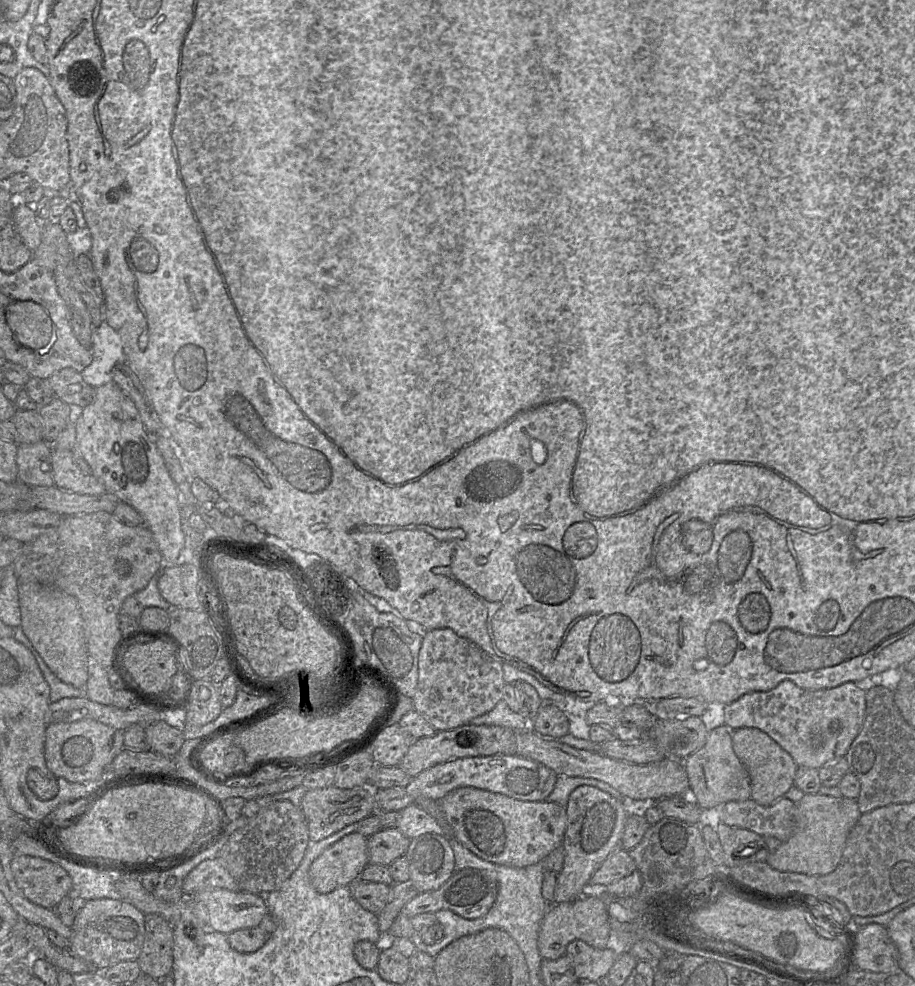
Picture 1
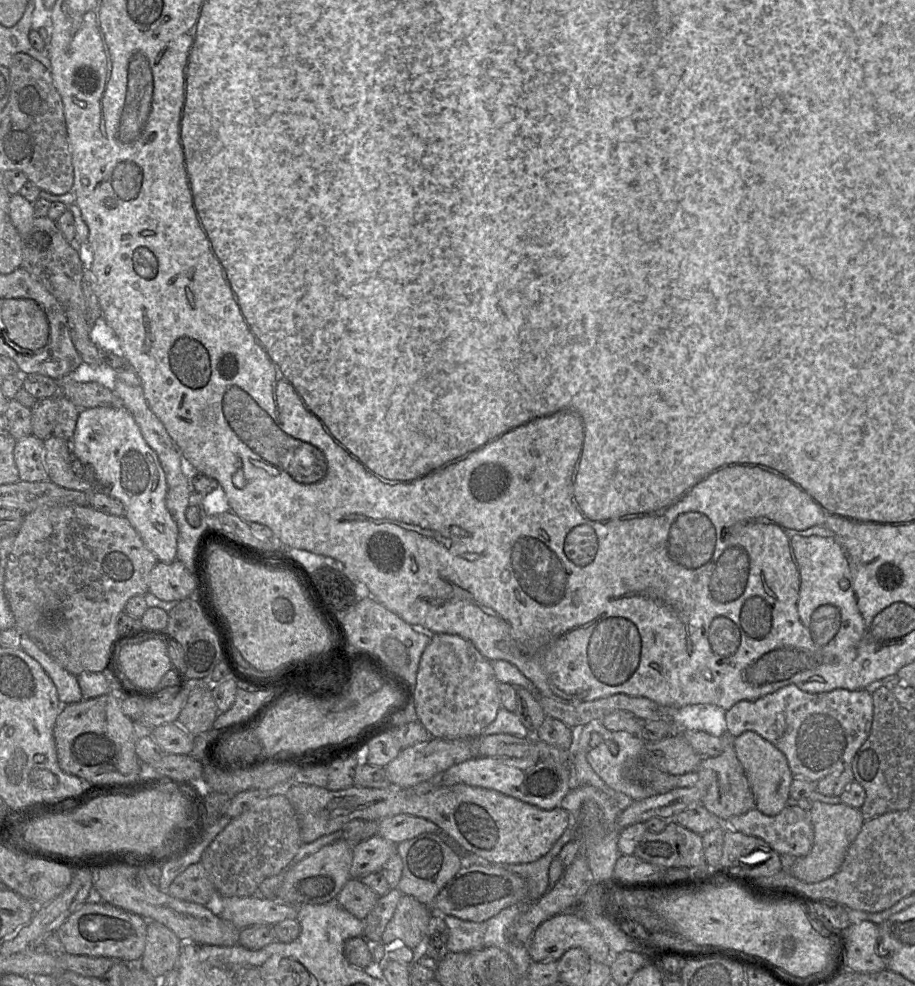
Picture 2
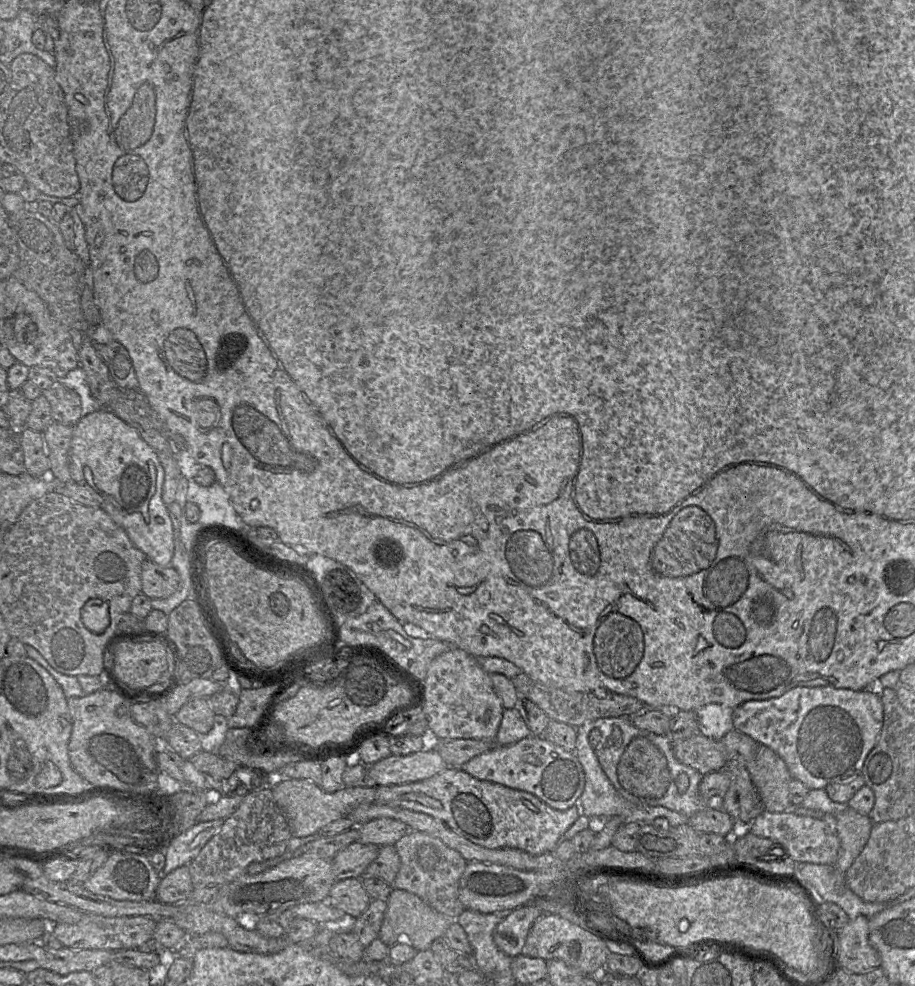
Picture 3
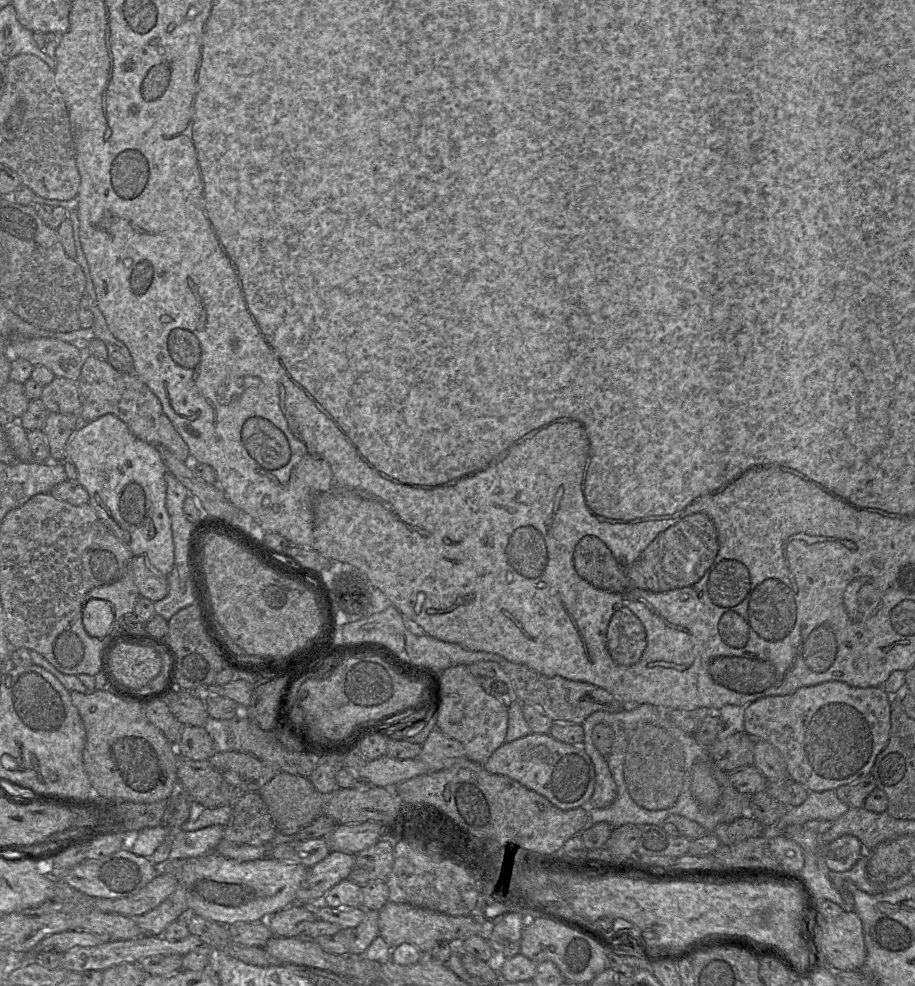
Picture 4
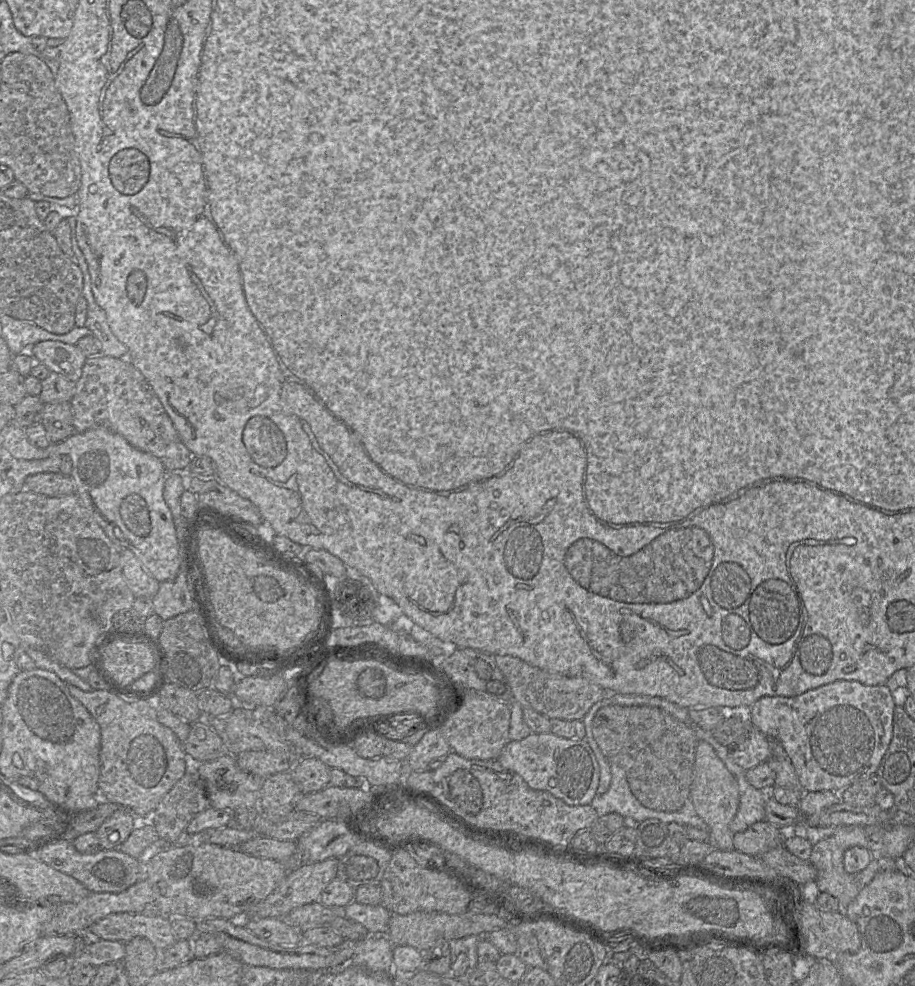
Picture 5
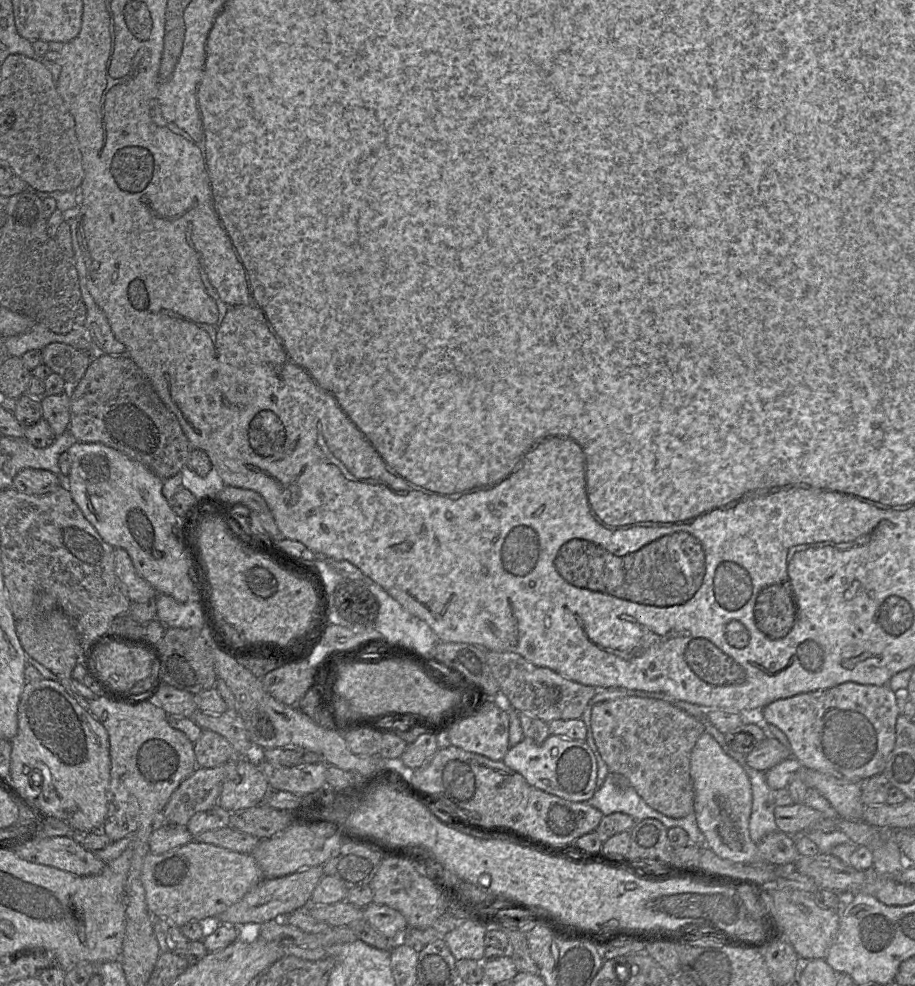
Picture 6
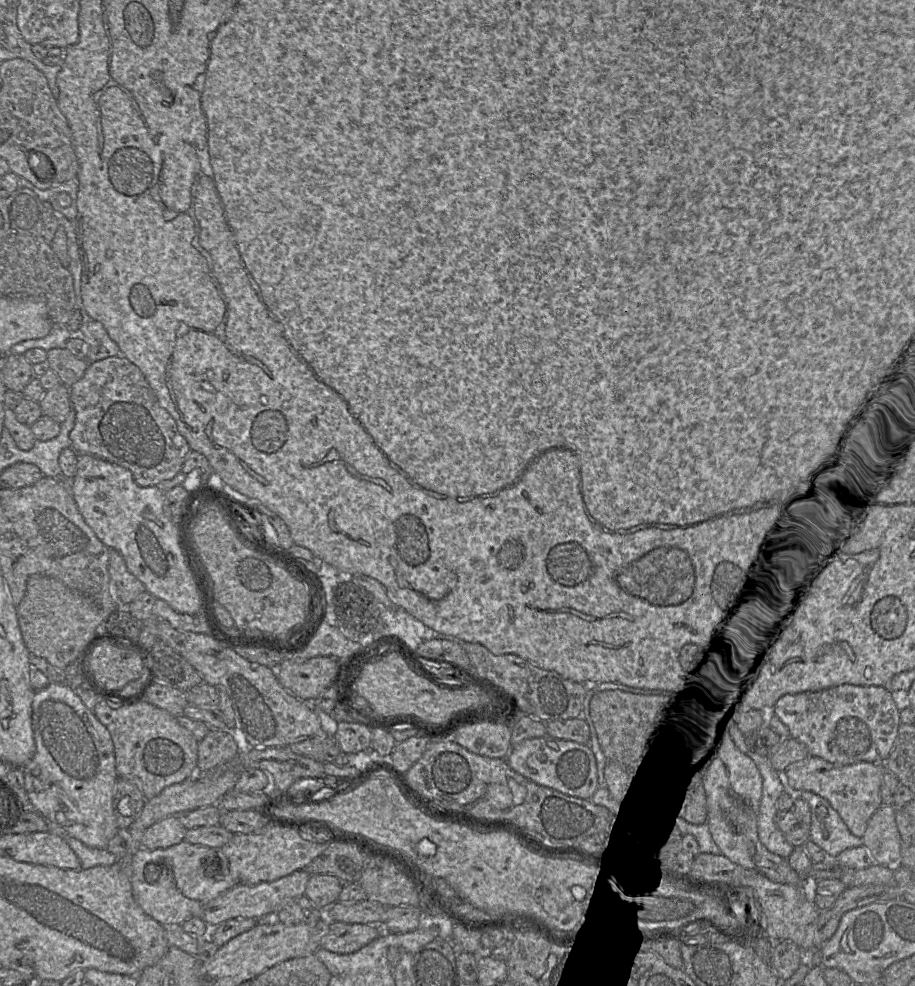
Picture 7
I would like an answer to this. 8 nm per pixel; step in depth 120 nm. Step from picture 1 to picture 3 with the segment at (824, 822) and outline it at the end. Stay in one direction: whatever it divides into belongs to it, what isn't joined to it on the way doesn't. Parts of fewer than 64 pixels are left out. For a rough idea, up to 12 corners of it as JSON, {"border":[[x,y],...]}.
{"border":[[847,808],[832,816],[846,872],[866,845],[873,822]]}

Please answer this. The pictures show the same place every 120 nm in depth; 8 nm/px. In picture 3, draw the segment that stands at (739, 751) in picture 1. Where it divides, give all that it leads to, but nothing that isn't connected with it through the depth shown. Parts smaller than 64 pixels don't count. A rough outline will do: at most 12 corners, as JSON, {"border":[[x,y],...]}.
{"border":[[759,745],[746,769],[764,810],[791,808],[792,777],[772,749]]}

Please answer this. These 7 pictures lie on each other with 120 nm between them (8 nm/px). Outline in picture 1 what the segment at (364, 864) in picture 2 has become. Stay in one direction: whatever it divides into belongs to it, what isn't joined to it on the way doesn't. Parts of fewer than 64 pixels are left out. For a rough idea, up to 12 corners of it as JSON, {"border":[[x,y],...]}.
{"border":[[396,827],[367,838],[368,863],[390,865],[410,841]]}

